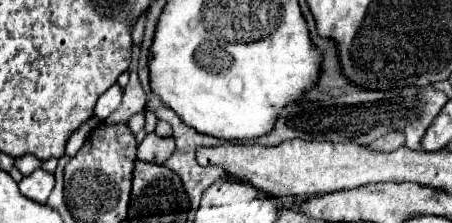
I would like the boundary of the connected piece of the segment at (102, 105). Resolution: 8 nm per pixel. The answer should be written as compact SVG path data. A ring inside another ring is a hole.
M113 84L113 86L97 100L97 104L95 104L95 114L93 114L93 116L105 120L107 116L111 116L111 114L119 108L121 100L123 100L121 88L119 88L119 84Z

